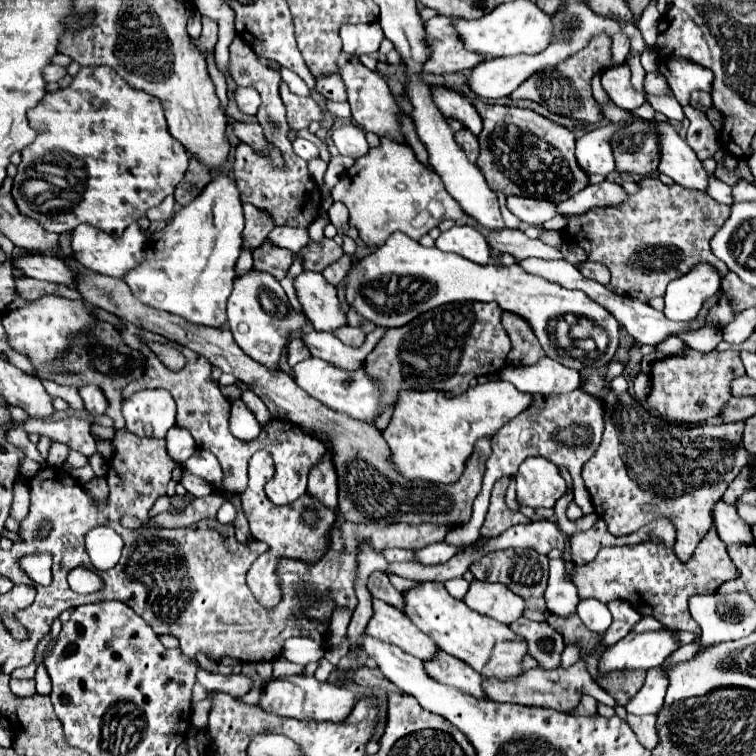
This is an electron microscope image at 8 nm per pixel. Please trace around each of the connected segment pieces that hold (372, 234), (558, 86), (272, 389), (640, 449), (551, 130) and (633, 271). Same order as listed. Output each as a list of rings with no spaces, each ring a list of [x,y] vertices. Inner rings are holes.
[[[384,136],[380,138],[380,146],[370,148],[366,156],[358,158],[354,166],[340,176],[338,184],[332,188],[332,198],[350,210],[350,226],[358,228],[360,238],[368,246],[382,246],[396,230],[404,232],[412,240],[418,240],[444,218],[458,224],[466,220],[466,212],[462,212],[462,206],[446,192],[442,178],[434,172],[434,168],[418,162],[408,144],[398,144],[394,140],[386,140]],[[432,200],[438,206],[434,214],[428,210]]]
[[[596,36],[594,40],[590,40],[590,44],[584,50],[580,50],[572,58],[568,58],[566,62],[530,76],[522,86],[518,86],[512,92],[512,98],[528,98],[528,100],[540,102],[546,108],[550,108],[550,112],[562,114],[562,116],[568,116],[574,120],[598,122],[598,120],[602,120],[602,114],[598,110],[596,100],[592,98],[592,88],[588,82],[592,80],[592,76],[596,72],[606,70],[608,66],[610,66],[610,38]]]
[[[66,256],[62,260],[66,260],[66,264],[80,274],[76,290],[86,302],[206,356],[214,366],[222,368],[222,372],[234,374],[238,380],[242,380],[248,386],[248,390],[252,390],[268,406],[272,418],[290,420],[302,428],[312,430],[314,436],[322,440],[332,452],[332,464],[338,474],[338,512],[344,516],[344,520],[358,524],[364,524],[368,520],[376,520],[382,524],[428,522],[428,524],[450,526],[450,528],[458,528],[470,522],[472,502],[480,492],[482,476],[486,472],[486,460],[490,458],[492,452],[490,440],[486,438],[478,440],[472,458],[466,462],[466,472],[454,484],[430,484],[426,480],[406,480],[398,472],[398,468],[390,464],[388,460],[390,448],[378,428],[362,424],[346,414],[326,408],[324,404],[308,396],[302,388],[298,388],[298,384],[282,368],[278,368],[278,372],[270,372],[270,368],[262,368],[262,364],[250,360],[250,356],[246,356],[246,352],[238,348],[228,328],[194,326],[180,316],[142,304],[138,298],[132,296],[128,284],[122,278],[110,278],[90,272],[86,266],[78,264],[78,260],[72,256]]]
[[[590,374],[584,378],[584,392],[602,396],[606,400],[606,428],[602,436],[600,448],[594,456],[582,466],[582,480],[586,490],[590,492],[596,514],[606,522],[608,530],[614,536],[624,536],[640,530],[648,522],[668,518],[676,526],[676,544],[674,552],[678,560],[684,564],[694,554],[698,542],[712,526],[712,508],[724,496],[728,484],[740,474],[740,470],[748,464],[748,452],[742,446],[742,422],[730,424],[704,424],[696,428],[674,426],[656,414],[646,412],[634,396],[628,392],[622,396],[614,396],[612,390],[604,390],[604,374]]]
[[[472,100],[472,104],[484,122],[484,128],[478,134],[478,166],[492,192],[562,202],[588,186],[588,176],[578,168],[574,158],[576,136],[572,130],[532,108],[488,104],[484,100]]]
[[[646,176],[640,184],[642,184],[642,190],[638,194],[632,194],[620,206],[596,208],[582,216],[566,216],[568,224],[562,228],[564,240],[580,246],[588,256],[586,262],[600,262],[610,270],[612,274],[610,286],[616,294],[640,300],[640,302],[648,302],[656,296],[664,296],[668,282],[690,272],[694,264],[712,264],[714,268],[718,268],[718,274],[724,278],[728,274],[728,268],[712,254],[710,240],[730,216],[730,206],[718,204],[706,192],[690,192],[690,188],[682,188],[680,184],[668,186],[652,176]]]

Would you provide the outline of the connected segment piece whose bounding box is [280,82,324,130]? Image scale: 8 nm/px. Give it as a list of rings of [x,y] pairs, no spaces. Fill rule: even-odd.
[[[284,82],[280,84],[280,96],[282,96],[282,102],[286,106],[288,124],[292,130],[304,130],[312,122],[322,124],[324,110],[312,98],[302,98],[302,96],[292,94]]]

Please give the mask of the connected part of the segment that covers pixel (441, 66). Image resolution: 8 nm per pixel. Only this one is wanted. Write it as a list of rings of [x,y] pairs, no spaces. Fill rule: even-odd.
[[[434,16],[430,20],[424,20],[424,24],[426,24],[426,38],[430,40],[430,60],[422,64],[424,72],[430,74],[460,72],[474,68],[478,62],[484,60],[484,56],[480,54],[464,50],[448,18]]]

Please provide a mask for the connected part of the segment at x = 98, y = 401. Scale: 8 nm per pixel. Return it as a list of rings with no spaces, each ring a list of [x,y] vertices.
[[[84,386],[84,388],[80,388],[78,392],[80,392],[80,396],[82,396],[82,400],[84,400],[84,406],[86,406],[88,412],[92,412],[92,414],[104,414],[104,412],[106,412],[108,402],[106,402],[104,394],[100,392],[100,388]]]

